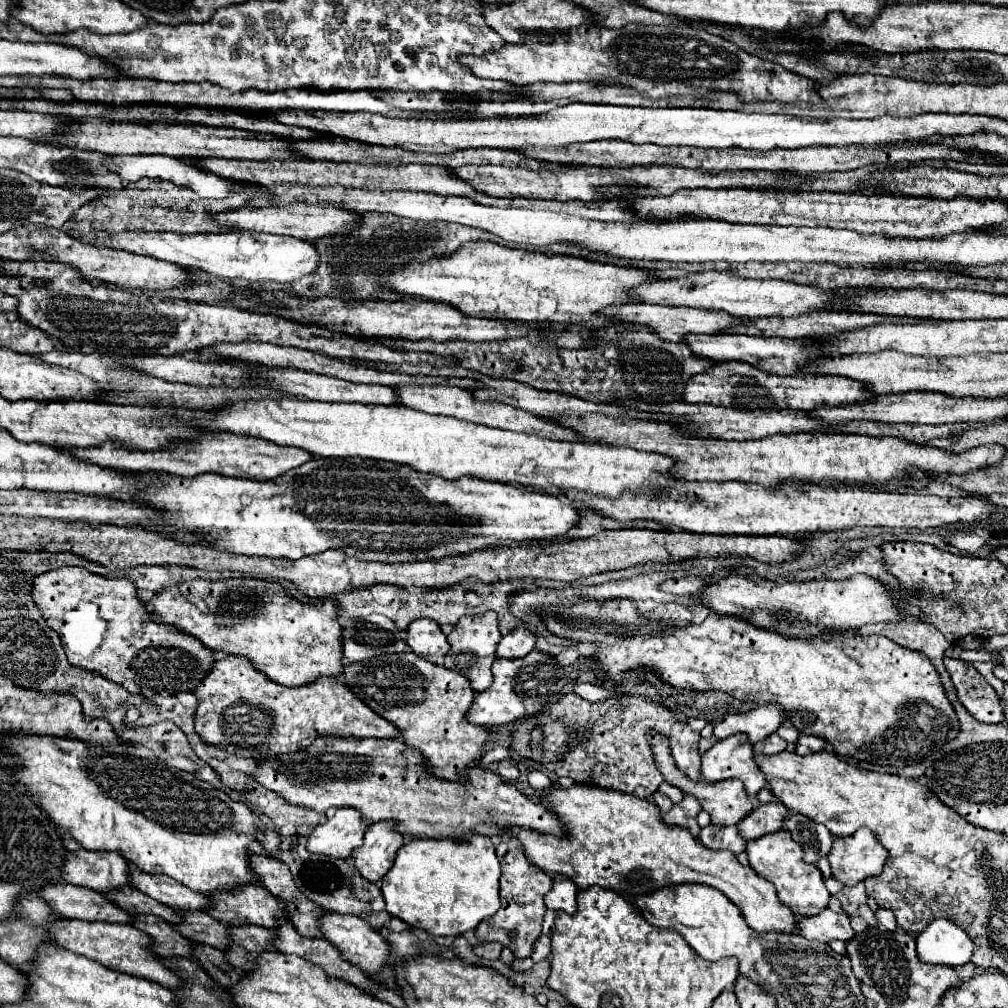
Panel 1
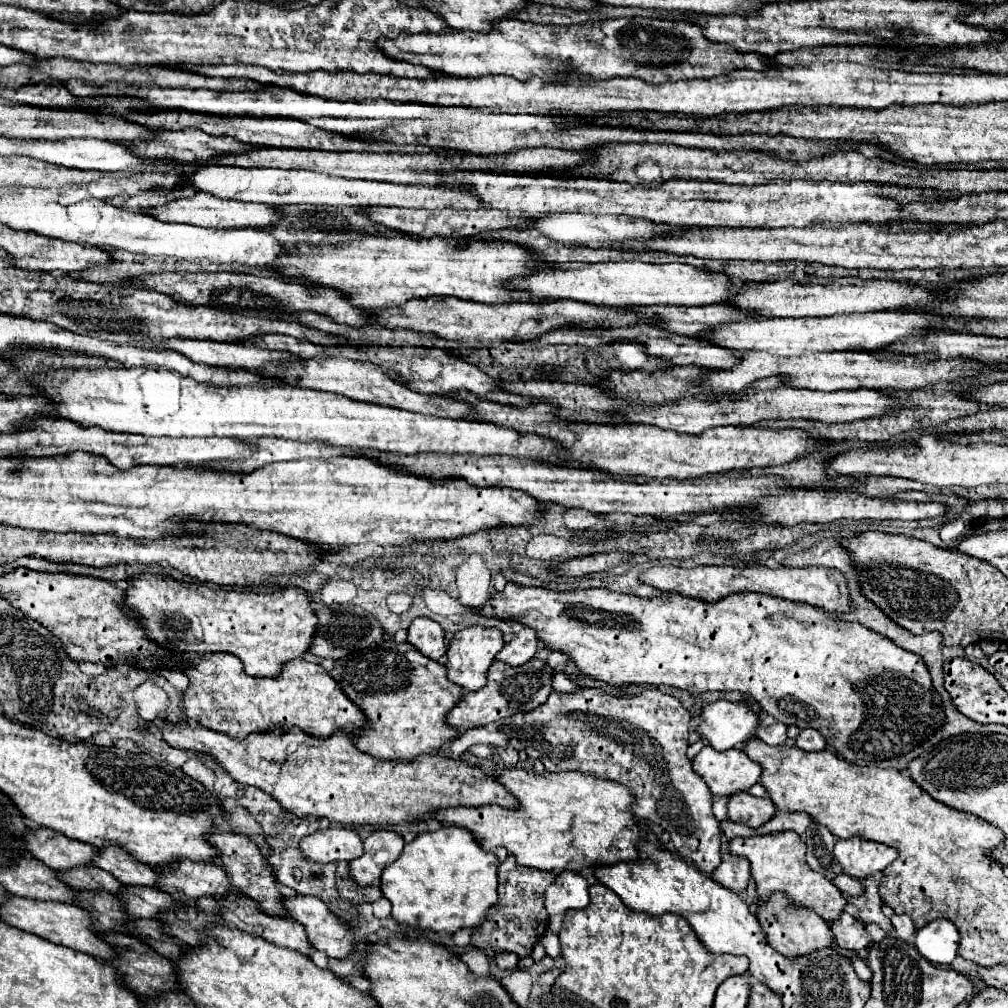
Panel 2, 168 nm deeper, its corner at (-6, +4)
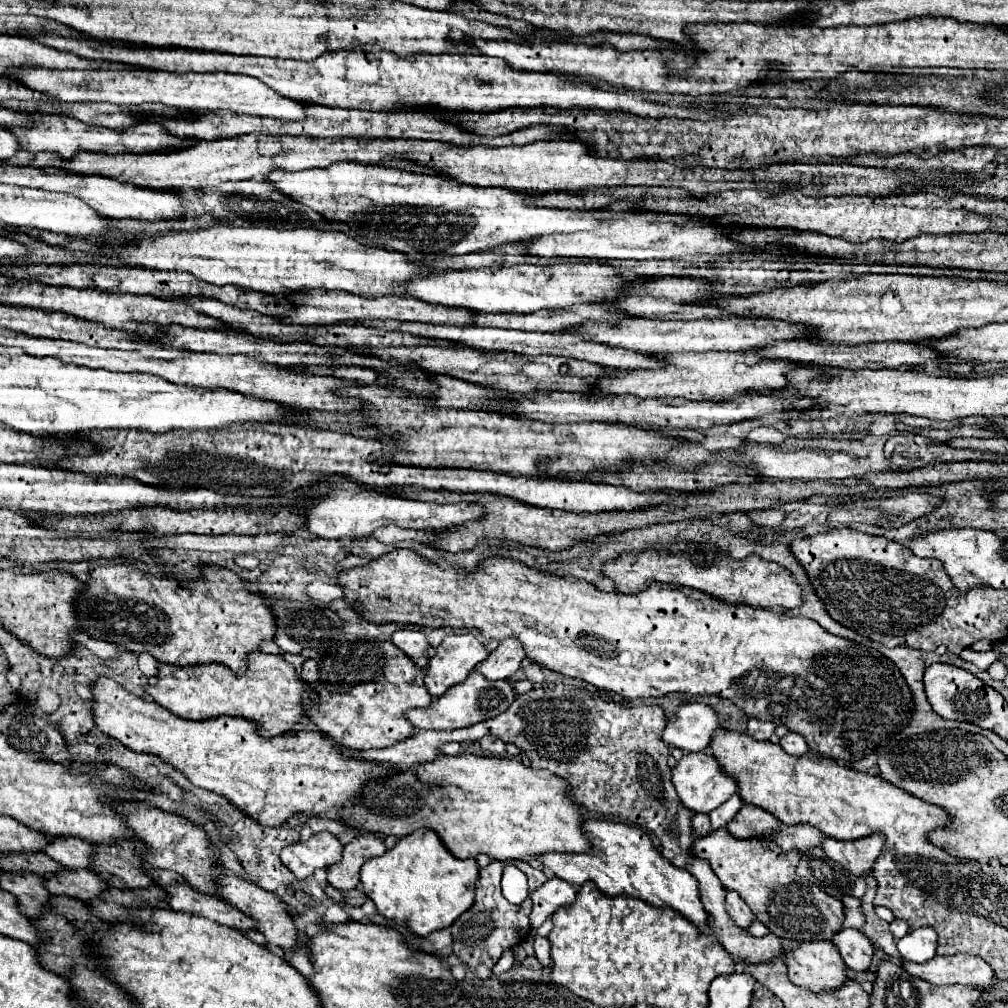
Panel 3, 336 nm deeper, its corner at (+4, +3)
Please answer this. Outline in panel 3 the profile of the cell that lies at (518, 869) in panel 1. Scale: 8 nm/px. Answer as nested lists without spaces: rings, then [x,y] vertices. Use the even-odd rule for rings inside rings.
[[[507,860],[507,862],[489,862],[485,868],[479,868],[479,878],[477,878],[477,886],[475,886],[475,904],[461,914],[461,918],[457,922],[453,922],[451,926],[451,934],[453,934],[453,952],[455,956],[469,966],[469,970],[479,978],[479,980],[487,980],[491,974],[491,968],[497,964],[497,960],[501,958],[501,954],[507,948],[513,948],[515,944],[523,942],[525,936],[529,934],[529,914],[531,914],[531,900],[527,898],[523,904],[515,906],[511,902],[507,902],[501,894],[501,874],[503,868],[507,864],[515,864],[527,878],[529,878],[529,892],[537,890],[547,878],[539,868],[533,868],[527,862],[521,860]]]

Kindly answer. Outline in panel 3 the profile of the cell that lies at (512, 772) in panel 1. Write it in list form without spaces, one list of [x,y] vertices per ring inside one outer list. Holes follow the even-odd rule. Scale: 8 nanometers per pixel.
[[[483,736],[483,738],[479,740],[479,744],[481,744],[481,748],[483,748],[485,752],[489,752],[489,754],[493,754],[493,756],[503,756],[503,754],[505,754],[505,742],[499,740],[497,736]]]

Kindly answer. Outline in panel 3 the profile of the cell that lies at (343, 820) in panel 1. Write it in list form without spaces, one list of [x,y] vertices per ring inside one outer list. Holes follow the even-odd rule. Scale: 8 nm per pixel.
[[[319,832],[307,842],[289,844],[281,850],[281,862],[287,866],[297,880],[305,880],[317,868],[329,868],[341,860],[343,844],[329,832]]]

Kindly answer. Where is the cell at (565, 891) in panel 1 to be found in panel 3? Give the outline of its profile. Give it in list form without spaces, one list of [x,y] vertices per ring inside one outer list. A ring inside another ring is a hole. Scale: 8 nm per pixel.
[[[561,878],[547,880],[539,890],[531,894],[533,900],[533,912],[531,912],[531,928],[539,928],[547,918],[553,916],[553,912],[559,906],[573,904],[577,890],[573,884],[563,882]]]

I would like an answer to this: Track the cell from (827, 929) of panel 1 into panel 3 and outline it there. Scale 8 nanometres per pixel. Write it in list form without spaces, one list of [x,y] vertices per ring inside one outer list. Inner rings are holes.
[[[845,928],[839,934],[835,934],[831,942],[837,946],[841,958],[851,970],[855,972],[869,970],[871,958],[873,958],[873,944],[869,942],[867,936],[863,936],[857,930]]]

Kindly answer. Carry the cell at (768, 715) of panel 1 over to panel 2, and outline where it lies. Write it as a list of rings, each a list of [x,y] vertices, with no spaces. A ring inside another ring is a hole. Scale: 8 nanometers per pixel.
[[[715,701],[703,707],[701,723],[699,723],[699,731],[703,739],[709,741],[709,745],[719,751],[727,751],[731,747],[741,749],[751,737],[757,735],[759,729],[761,729],[761,719],[755,711],[751,711],[745,703],[729,703],[729,701]]]

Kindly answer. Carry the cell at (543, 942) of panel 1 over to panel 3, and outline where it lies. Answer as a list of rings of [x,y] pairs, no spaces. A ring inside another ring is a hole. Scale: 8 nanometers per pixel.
[[[535,938],[535,958],[541,962],[541,966],[549,966],[551,964],[549,940],[547,938]]]

